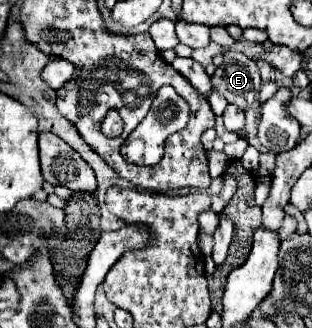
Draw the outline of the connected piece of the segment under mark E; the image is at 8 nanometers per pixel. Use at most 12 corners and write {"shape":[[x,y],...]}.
{"shape":[[237,51],[211,81],[239,109],[251,107],[261,87],[259,67]]}

